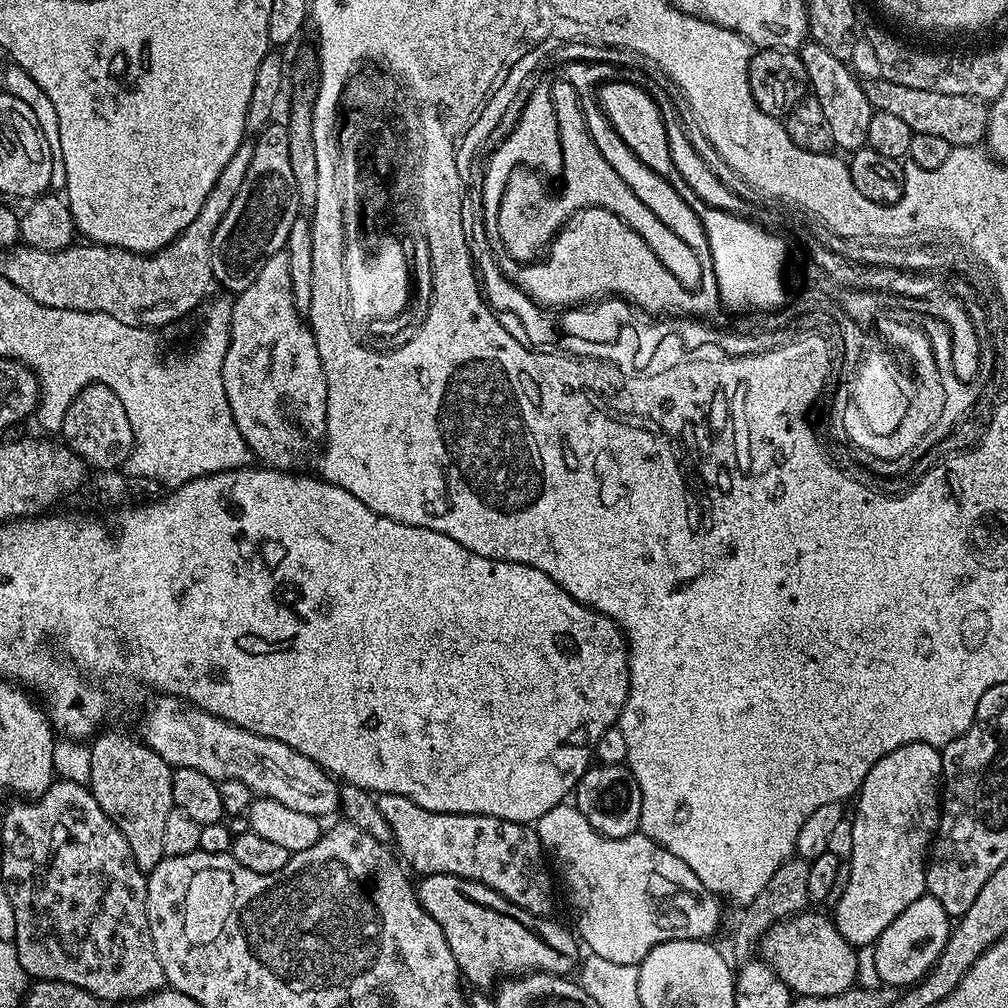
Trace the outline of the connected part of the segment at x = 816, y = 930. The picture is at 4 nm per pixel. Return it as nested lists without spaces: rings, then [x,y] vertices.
[[[805,910],[798,916],[781,921],[760,941],[759,955],[786,982],[797,997],[840,996],[857,983],[860,967],[856,961],[856,948],[828,920],[820,910]]]

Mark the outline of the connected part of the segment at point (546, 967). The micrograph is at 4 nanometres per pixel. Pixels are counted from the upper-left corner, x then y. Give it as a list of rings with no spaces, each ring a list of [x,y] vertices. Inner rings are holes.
[[[434,874],[423,877],[419,882],[421,884],[417,883],[415,889],[420,905],[430,918],[434,918],[434,922],[438,922],[438,926],[442,926],[442,934],[446,934],[446,943],[450,946],[450,954],[454,954],[454,962],[458,962],[461,977],[469,985],[472,983],[476,990],[488,990],[501,978],[515,978],[530,972],[549,972],[552,976],[567,977],[577,971],[582,960],[582,948],[577,937],[562,925],[548,920],[552,918],[547,915],[535,916],[486,885],[461,876]]]

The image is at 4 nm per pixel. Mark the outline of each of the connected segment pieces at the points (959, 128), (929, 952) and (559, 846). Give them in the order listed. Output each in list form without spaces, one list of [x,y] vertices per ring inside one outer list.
[[[886,79],[863,81],[866,98],[877,112],[895,114],[900,121],[910,126],[912,133],[934,134],[950,142],[953,148],[971,148],[979,145],[988,135],[988,110],[985,101],[962,94],[942,94],[934,90],[914,90],[912,86],[902,86]]]
[[[927,894],[910,902],[910,906],[906,906],[906,910],[902,910],[902,914],[898,914],[898,918],[894,918],[894,922],[890,922],[890,926],[886,926],[886,930],[882,930],[876,939],[874,966],[878,966],[878,974],[875,979],[884,986],[913,986],[920,983],[942,954],[949,931],[950,917],[946,910],[942,910],[942,902]]]
[[[568,802],[546,810],[534,827],[540,845],[550,850],[564,875],[568,896],[576,907],[575,931],[589,953],[611,962],[639,965],[662,942],[708,940],[715,934],[721,897],[706,890],[682,858],[674,858],[649,836],[603,836]]]

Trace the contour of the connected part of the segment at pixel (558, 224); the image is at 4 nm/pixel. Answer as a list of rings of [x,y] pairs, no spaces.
[[[554,81],[552,101],[554,118],[558,118],[558,138],[564,159],[564,185],[557,196],[551,196],[544,192],[542,185],[536,184],[537,177],[529,169],[518,166],[512,171],[506,182],[506,190],[502,190],[498,218],[495,220],[498,236],[502,238],[509,257],[521,262],[537,259],[575,212],[584,208],[605,208],[622,218],[622,222],[626,222],[626,226],[630,226],[630,230],[634,230],[634,234],[638,234],[638,238],[642,238],[642,242],[650,246],[658,261],[674,274],[682,286],[697,289],[702,282],[702,265],[694,255],[694,250],[690,250],[690,246],[686,246],[686,242],[682,242],[682,238],[678,238],[674,230],[667,228],[666,222],[662,222],[662,218],[658,218],[658,214],[654,214],[654,210],[650,210],[650,206],[646,206],[646,202],[638,198],[630,184],[618,176],[614,167],[606,162],[606,158],[602,158],[598,146],[594,146],[594,138],[590,138],[580,96],[575,92],[574,86],[568,81]]]

